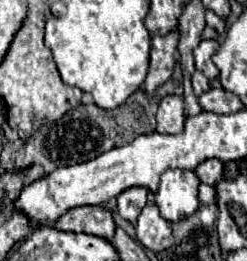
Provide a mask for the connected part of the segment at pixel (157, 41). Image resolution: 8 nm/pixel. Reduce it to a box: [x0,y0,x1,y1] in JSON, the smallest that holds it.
[143,31,179,95]

